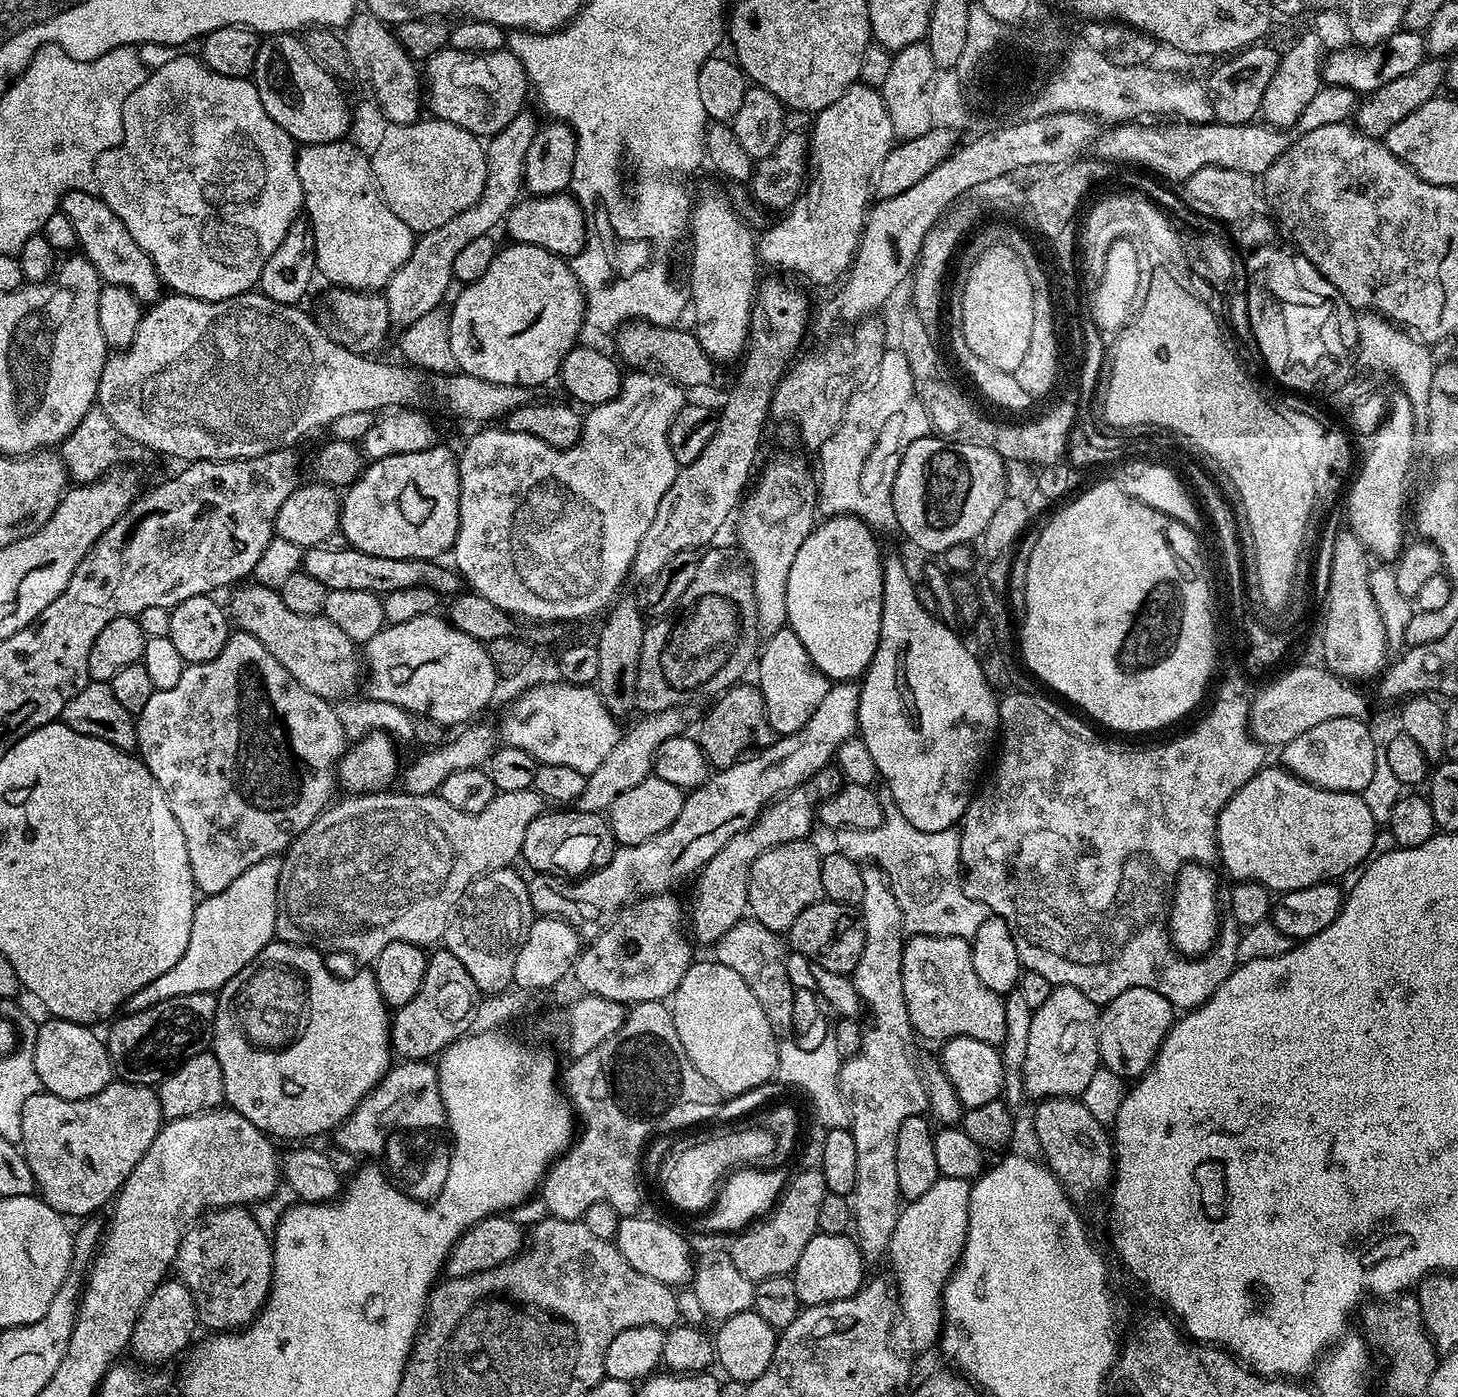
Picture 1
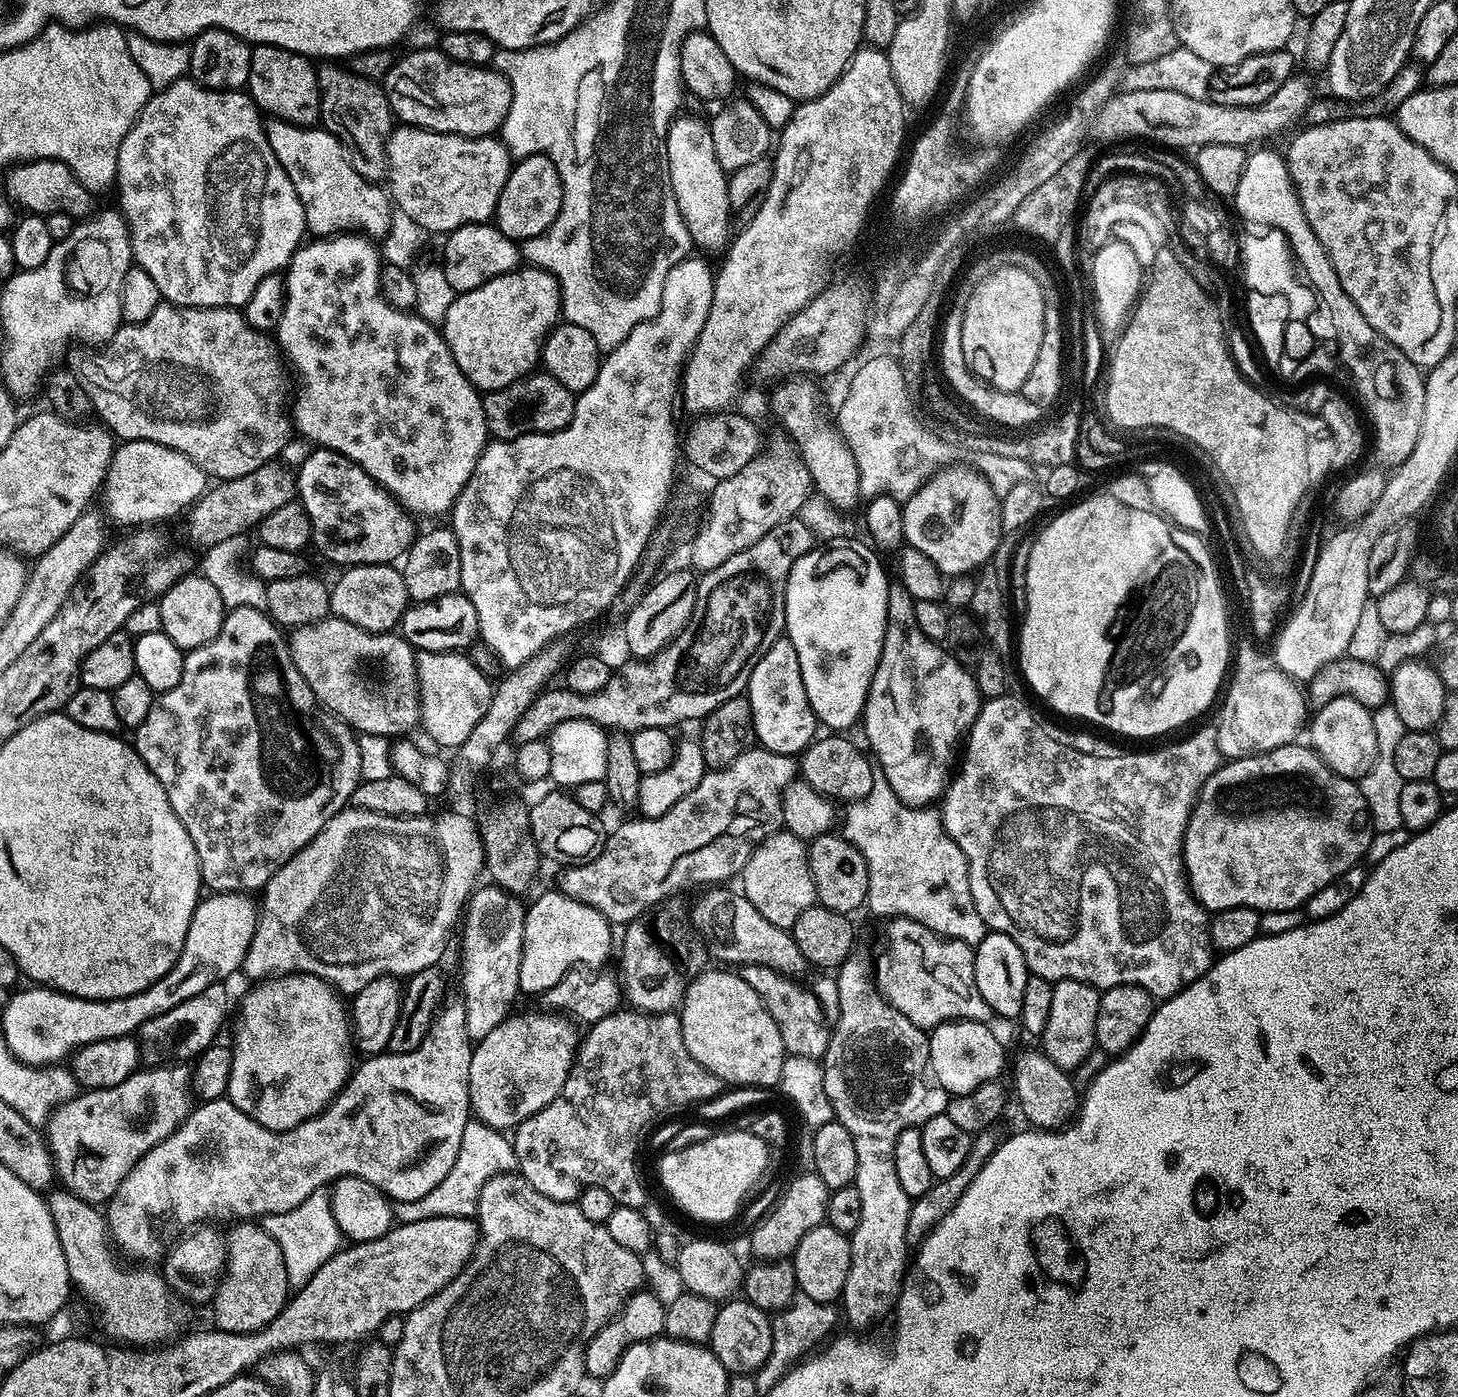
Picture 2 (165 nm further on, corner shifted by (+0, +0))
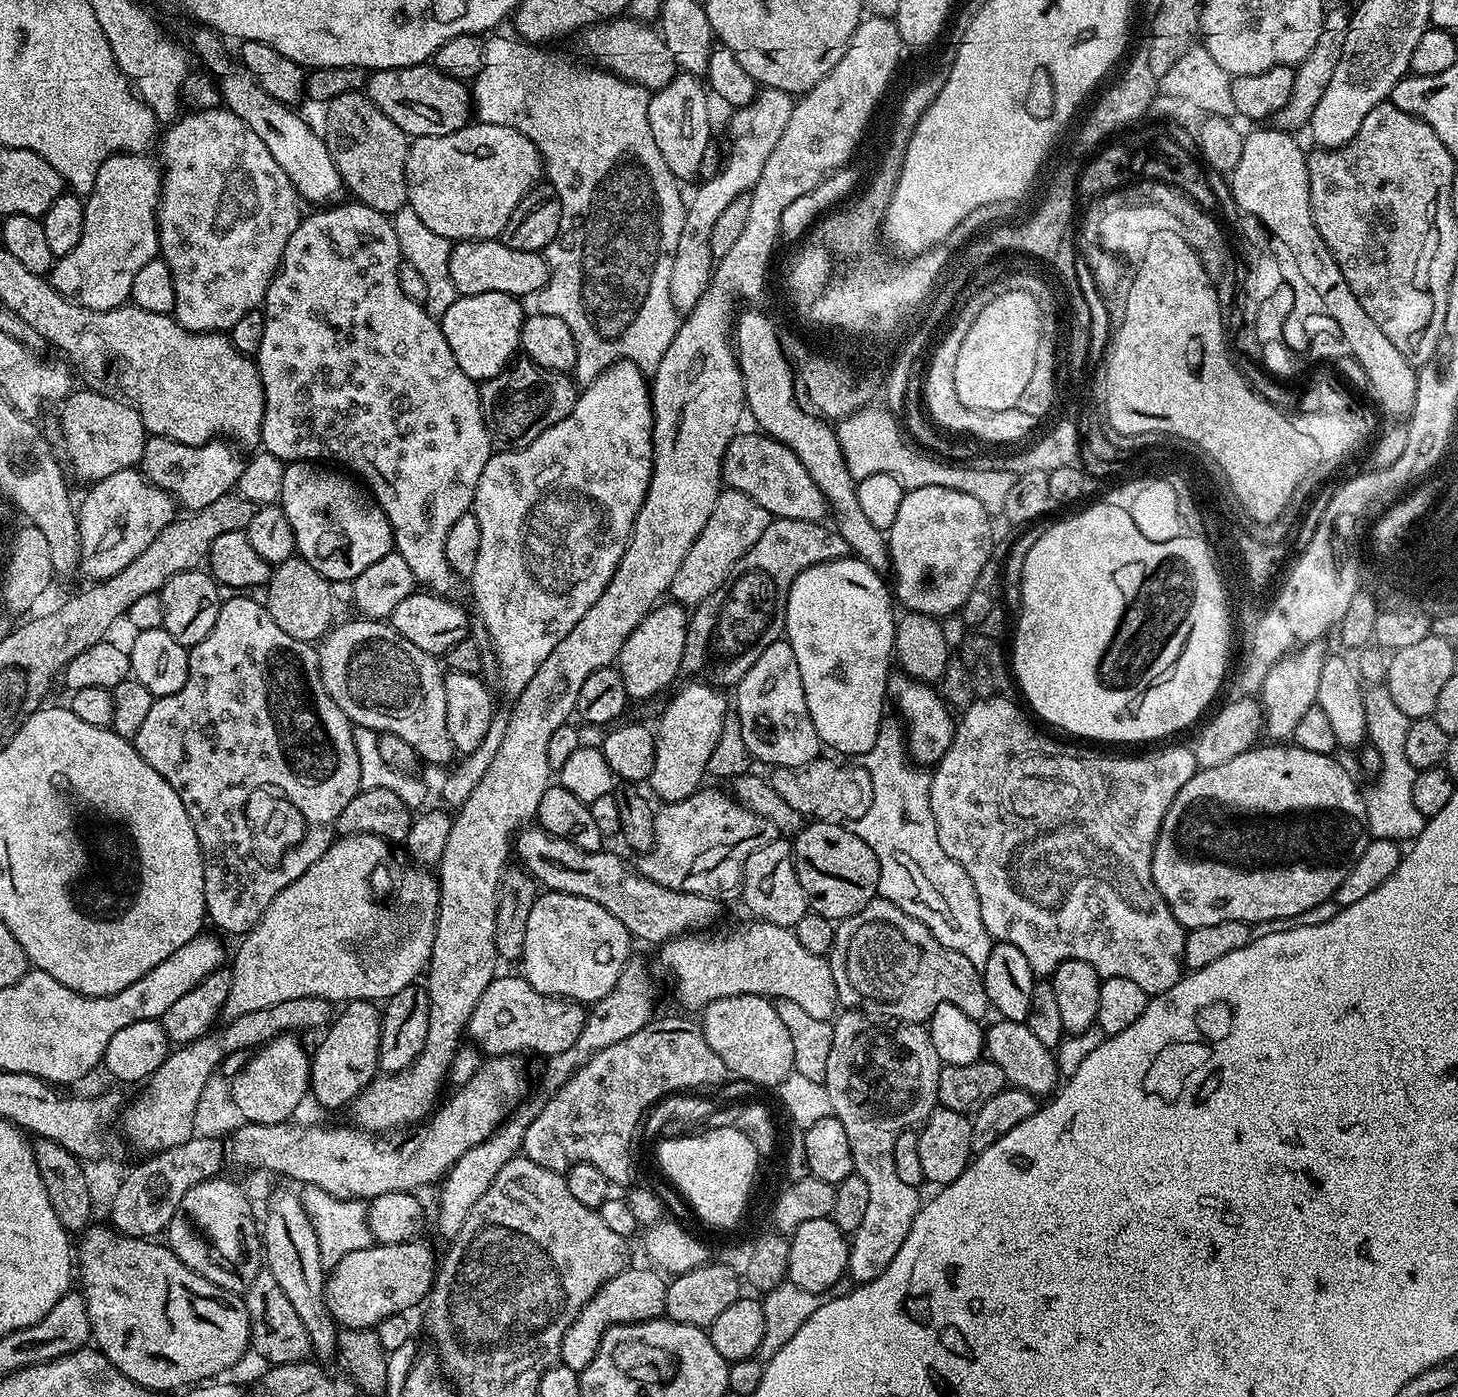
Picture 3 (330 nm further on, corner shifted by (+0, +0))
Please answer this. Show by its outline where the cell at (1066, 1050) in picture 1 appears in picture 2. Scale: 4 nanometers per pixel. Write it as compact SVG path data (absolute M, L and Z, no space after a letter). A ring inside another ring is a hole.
M1058 980L1053 983L1054 998L1050 1002L1050 1018L1046 1018L1046 1030L1039 1037L1044 1043L1042 1054L1054 1062L1054 1066L1075 1070L1096 1048L1096 1019L1101 993L1086 982Z

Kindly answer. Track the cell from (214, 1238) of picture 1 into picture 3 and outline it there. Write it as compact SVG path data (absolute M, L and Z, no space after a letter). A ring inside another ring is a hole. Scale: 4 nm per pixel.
M260 1271L254 1282L243 1293L244 1305L248 1308L248 1317L252 1323L251 1351L257 1352L262 1359L273 1364L297 1364L299 1360L308 1360L313 1355L312 1343L302 1326L302 1318L290 1306L290 1298L282 1294L282 1286L274 1282L274 1274Z

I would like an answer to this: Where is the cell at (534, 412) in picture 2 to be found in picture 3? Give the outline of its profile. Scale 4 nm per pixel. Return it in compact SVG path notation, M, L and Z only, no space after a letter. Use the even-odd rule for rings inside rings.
M527 358L509 363L493 380L483 381L479 389L482 418L496 450L526 448L538 434L550 430L550 426L570 414L578 395L577 381L571 375L546 370Z

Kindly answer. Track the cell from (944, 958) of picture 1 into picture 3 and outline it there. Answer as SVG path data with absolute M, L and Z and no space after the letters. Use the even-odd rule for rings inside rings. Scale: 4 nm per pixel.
M874 899L858 914L854 914L850 918L839 921L839 923L836 924L832 950L828 953L827 958L830 962L830 970L834 970L834 986L838 986L840 1004L852 1010L861 1008L869 1014L875 1014L889 1020L905 1020L908 1024L924 1024L932 1019L934 1010L943 1004L958 1006L958 1010L962 1010L962 1014L970 1014L970 1018L974 1018L978 1021L983 1021L985 1019L984 1015L990 1012L988 995L984 989L984 977L981 969L975 968L970 962L970 958L962 958L962 954L958 954L954 950L942 946L942 942L938 942L934 938L934 934L930 934L930 930L926 925L915 920L910 914L903 912L898 906L894 906L889 900Z

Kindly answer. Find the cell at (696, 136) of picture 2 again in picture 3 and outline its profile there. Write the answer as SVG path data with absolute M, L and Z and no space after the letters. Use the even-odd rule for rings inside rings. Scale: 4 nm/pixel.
M680 72L669 84L651 93L648 101L650 130L662 158L666 158L666 166L670 166L677 181L685 182L684 180L697 175L702 156L713 139L708 100L710 101L710 96L701 77L691 76L688 72Z

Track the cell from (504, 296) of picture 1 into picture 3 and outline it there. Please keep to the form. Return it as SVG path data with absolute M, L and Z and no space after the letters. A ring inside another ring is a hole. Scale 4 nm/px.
M497 292L457 296L454 306L439 317L442 334L454 354L454 362L462 366L462 374L483 382L493 380L502 369L508 367L520 348L520 331L526 319L526 312L520 309L520 304L517 297Z

